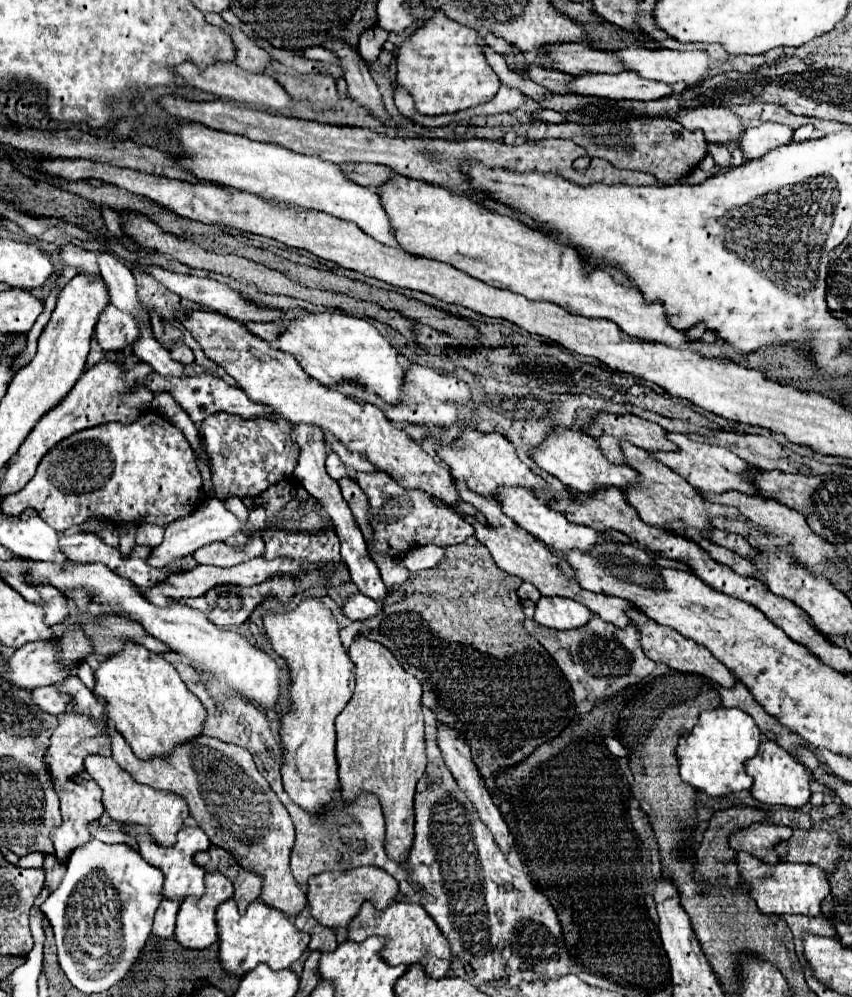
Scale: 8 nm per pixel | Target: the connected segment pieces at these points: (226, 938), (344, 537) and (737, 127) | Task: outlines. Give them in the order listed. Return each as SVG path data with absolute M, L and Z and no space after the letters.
M229 898L217 908L217 928L221 966L237 976L243 976L261 962L269 964L273 970L289 968L295 960L301 958L311 940L311 934L297 930L291 918L283 916L283 912L279 912L277 908L261 904L261 900L251 902L247 912L239 914L235 900Z
M299 424L299 426L293 426L293 436L295 436L295 442L299 444L301 448L301 456L299 456L299 464L295 466L295 478L301 482L301 486L311 494L315 496L323 508L327 510L327 514L331 516L333 524L335 524L335 532L341 540L341 558L345 560L347 568L349 568L349 574L351 574L351 580L357 584L359 592L361 594L367 594L369 598L373 600L383 600L385 594L387 594L387 588L379 576L379 568L375 566L375 562L371 560L369 556L369 550L367 550L367 544L363 540L363 534L347 506L347 502L343 500L341 496L341 490L339 490L339 484L329 478L329 474L325 472L325 442L323 442L323 430L317 428L317 426L307 426L307 424Z
M703 106L695 110L685 110L675 116L687 130L703 130L705 138L715 144L731 144L739 142L743 136L743 124L739 116L735 116L727 108Z

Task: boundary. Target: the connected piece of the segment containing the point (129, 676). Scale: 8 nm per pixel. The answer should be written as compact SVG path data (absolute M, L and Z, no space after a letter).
M125 642L121 652L99 662L95 674L95 694L103 698L107 720L129 742L133 752L147 760L167 754L175 744L201 734L205 708L183 684L177 670L161 654L135 642Z

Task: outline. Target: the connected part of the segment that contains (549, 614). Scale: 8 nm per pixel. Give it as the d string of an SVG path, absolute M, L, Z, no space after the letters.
M541 598L535 610L535 622L553 630L575 630L591 620L591 610L567 598Z

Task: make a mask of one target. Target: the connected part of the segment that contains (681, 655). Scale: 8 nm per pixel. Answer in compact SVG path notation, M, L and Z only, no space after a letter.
M631 608L629 612L629 618L633 620L633 624L639 628L641 632L641 646L643 646L643 652L655 660L655 662L663 662L667 664L669 668L673 670L679 670L679 672L689 672L689 674L699 674L699 676L705 676L709 680L713 680L715 684L721 684L725 688L733 688L735 686L735 676L725 668L723 662L719 662L705 646L701 644L695 644L693 640L681 636L677 630L673 628L667 628L667 626L661 626L661 624L655 624L655 620L651 620L649 616L645 616L643 612L639 612L637 608Z

